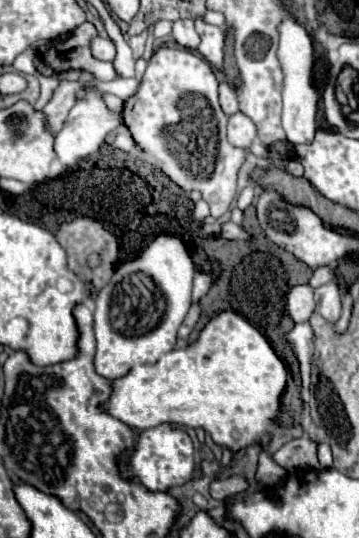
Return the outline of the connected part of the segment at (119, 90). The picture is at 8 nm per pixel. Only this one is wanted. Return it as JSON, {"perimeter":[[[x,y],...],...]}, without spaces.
{"perimeter":[[[90,78],[84,84],[84,88],[88,90],[90,86],[94,86],[100,92],[110,92],[110,94],[118,96],[120,100],[128,100],[138,90],[138,80],[134,80],[134,78],[118,78],[118,80],[112,80],[112,82],[102,82],[98,78]]]}

